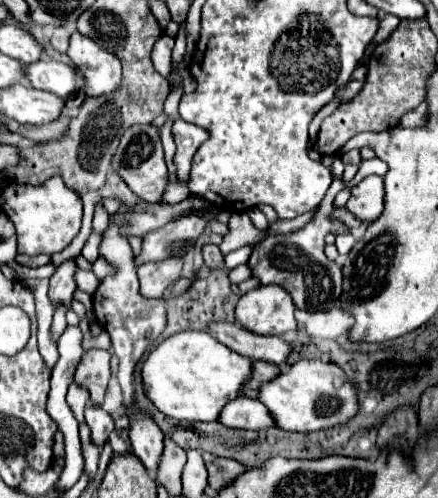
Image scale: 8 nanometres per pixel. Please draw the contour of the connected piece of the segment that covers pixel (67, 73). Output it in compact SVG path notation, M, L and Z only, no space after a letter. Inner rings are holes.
M49 59L25 65L25 79L31 87L55 93L61 99L69 99L81 87L81 77L71 65Z

